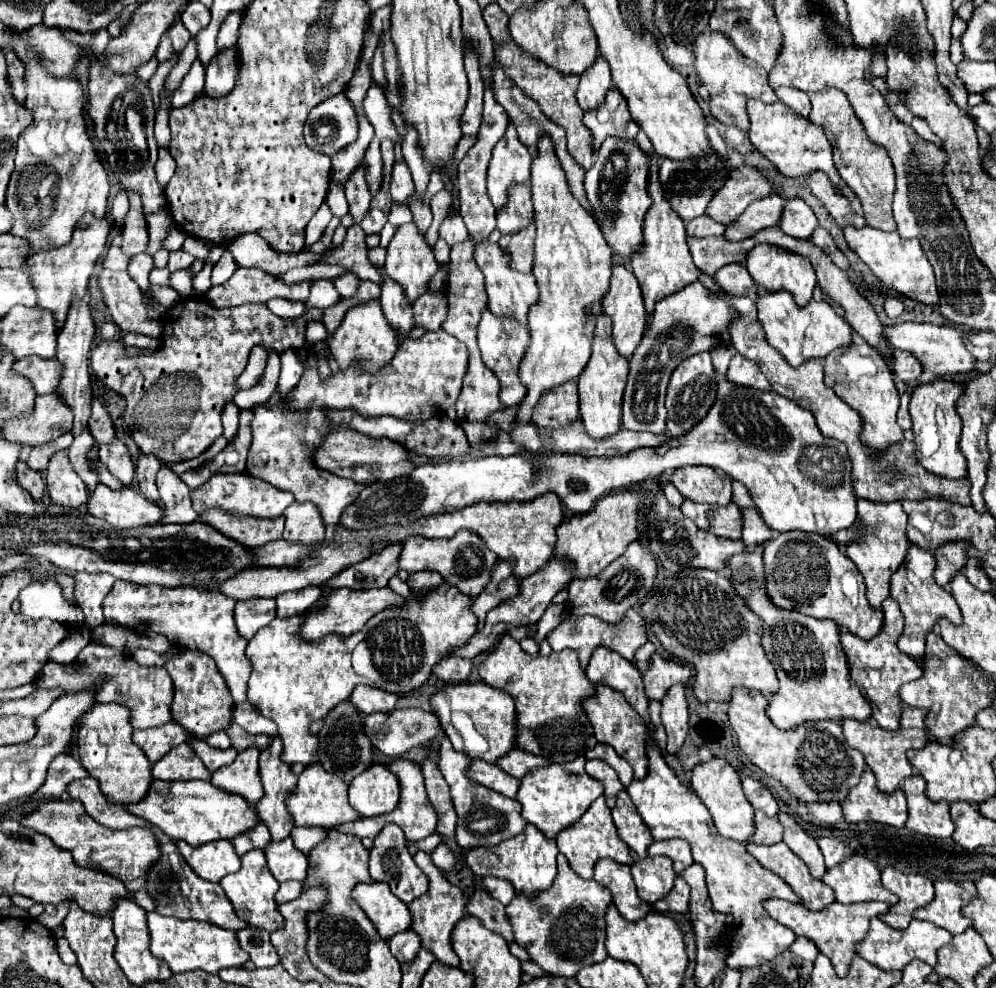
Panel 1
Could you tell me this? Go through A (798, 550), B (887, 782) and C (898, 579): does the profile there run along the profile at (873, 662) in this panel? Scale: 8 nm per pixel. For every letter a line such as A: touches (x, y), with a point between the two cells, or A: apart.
A: touches (873, 636)
B: touches (884, 727)
C: touches (902, 630)

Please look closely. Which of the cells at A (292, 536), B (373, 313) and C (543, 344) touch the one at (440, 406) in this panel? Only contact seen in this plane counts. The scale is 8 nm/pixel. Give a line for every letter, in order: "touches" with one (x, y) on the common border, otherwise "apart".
A: touches (317, 509)
B: touches (368, 371)
C: apart

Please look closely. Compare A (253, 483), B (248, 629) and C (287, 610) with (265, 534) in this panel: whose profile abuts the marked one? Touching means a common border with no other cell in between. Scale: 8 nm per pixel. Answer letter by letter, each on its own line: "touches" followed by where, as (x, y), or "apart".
A: touches (239, 516)
B: apart
C: apart

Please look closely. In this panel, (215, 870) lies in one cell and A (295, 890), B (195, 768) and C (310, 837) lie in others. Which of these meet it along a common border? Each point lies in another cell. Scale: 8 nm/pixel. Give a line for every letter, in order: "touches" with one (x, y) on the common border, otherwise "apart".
A: apart
B: apart
C: apart

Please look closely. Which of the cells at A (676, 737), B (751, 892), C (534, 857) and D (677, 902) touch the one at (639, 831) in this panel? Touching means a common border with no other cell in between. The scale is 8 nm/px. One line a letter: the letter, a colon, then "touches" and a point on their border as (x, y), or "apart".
A: apart
B: touches (639, 814)
C: apart
D: apart

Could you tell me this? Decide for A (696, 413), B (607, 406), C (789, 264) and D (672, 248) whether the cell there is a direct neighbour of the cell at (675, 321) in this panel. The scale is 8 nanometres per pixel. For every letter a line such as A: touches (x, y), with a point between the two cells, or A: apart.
A: touches (668, 383)
B: touches (623, 394)
C: apart
D: touches (670, 295)

